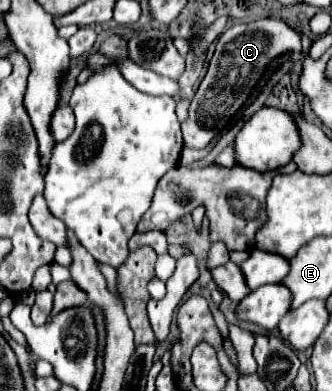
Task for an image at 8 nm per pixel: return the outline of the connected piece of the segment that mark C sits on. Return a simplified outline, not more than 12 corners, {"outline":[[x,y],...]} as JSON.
{"outline":[[280,18],[228,28],[190,116],[184,146],[206,148],[268,64],[302,50]]}

